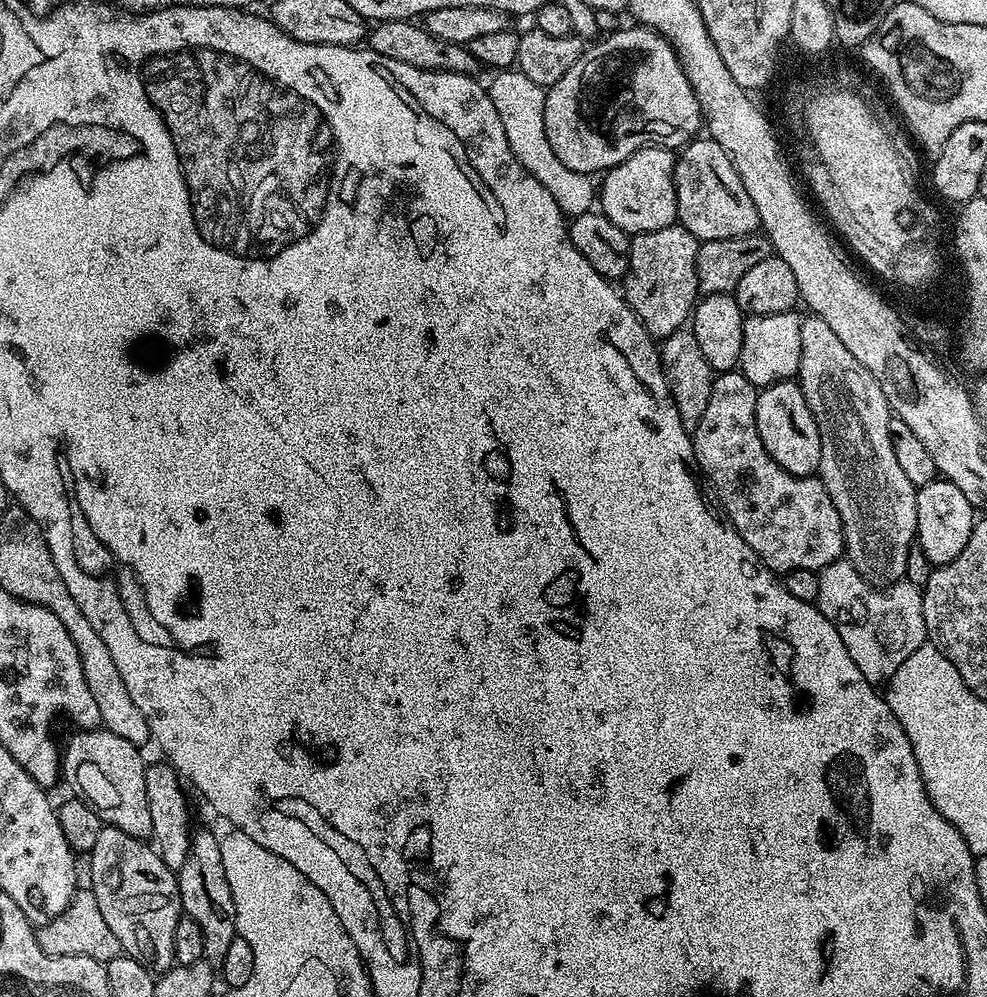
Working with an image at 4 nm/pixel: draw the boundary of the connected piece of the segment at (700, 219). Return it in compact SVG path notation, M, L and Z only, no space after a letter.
M710 138L700 139L685 144L676 156L674 186L678 223L701 242L738 238L757 231L760 228L758 210L754 210L754 202L750 202L750 194L746 194L746 186L742 186L742 178L738 178L738 170L734 170L726 150Z

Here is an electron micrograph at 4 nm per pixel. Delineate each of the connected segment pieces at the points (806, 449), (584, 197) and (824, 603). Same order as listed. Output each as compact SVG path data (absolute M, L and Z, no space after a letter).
M795 379L783 380L769 388L759 389L756 398L756 425L762 438L762 446L786 470L795 476L811 476L820 467L822 458L822 438L818 434L818 422L806 406L799 383Z
M500 70L495 73L492 84L487 85L490 102L494 102L494 110L498 110L498 119L502 121L502 130L506 130L506 142L510 142L512 156L522 162L522 166L550 194L554 202L563 210L565 217L581 216L584 212L591 212L598 192L592 188L591 175L570 170L558 159L558 154L550 147L550 138L546 138L546 114L544 113L545 89L538 86L538 82L530 82L526 74L518 70Z
M846 558L819 569L818 575L816 607L838 630L838 638L842 638L850 658L854 658L854 666L862 670L862 678L883 685L928 640L922 614L923 591L907 579L897 580L890 590L881 590L865 580Z

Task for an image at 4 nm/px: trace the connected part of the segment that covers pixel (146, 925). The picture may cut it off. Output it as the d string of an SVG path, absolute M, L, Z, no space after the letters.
M107 826L101 827L90 859L90 890L98 898L98 910L102 910L106 926L114 930L123 955L133 956L153 974L167 972L176 958L174 926L178 926L182 915L177 873L166 866L151 843Z

